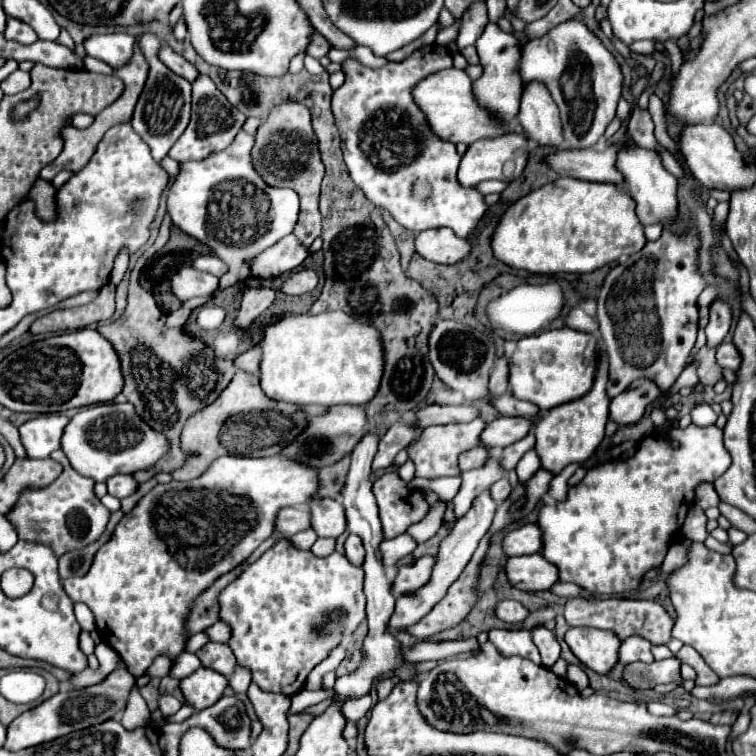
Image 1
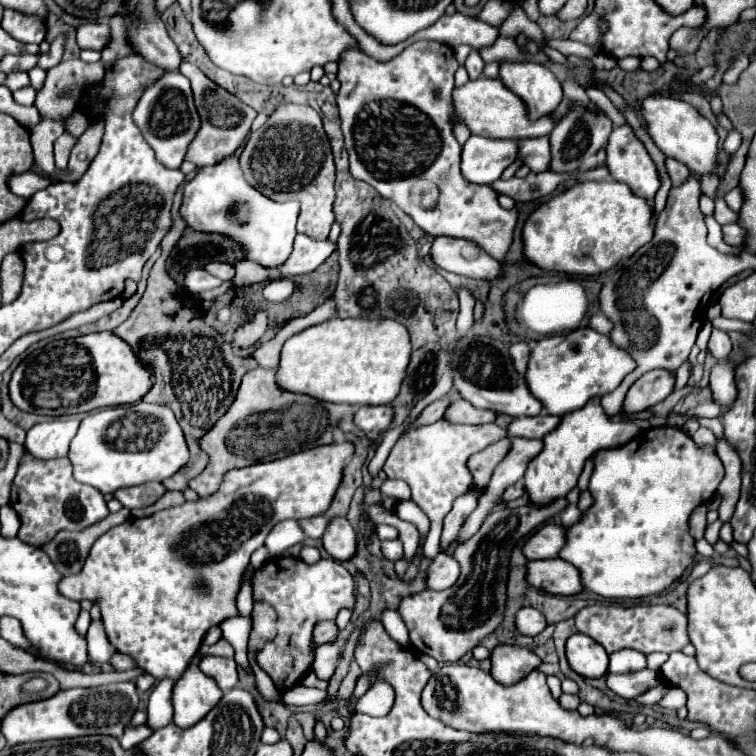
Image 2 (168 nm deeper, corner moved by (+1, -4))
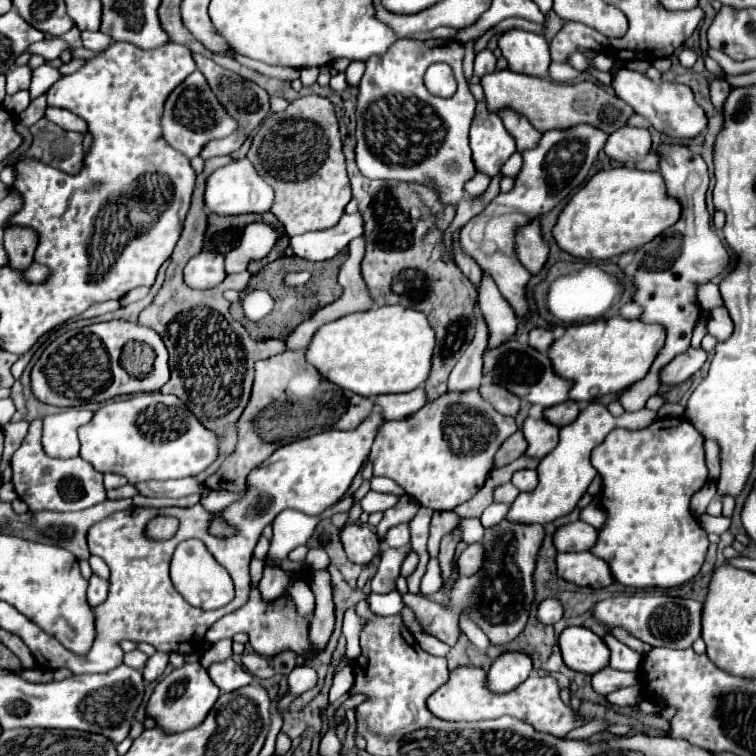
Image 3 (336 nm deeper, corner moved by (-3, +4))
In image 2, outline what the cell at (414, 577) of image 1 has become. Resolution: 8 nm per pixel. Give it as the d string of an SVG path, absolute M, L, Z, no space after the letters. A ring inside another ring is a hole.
M440 552L436 558L432 558L428 566L426 586L430 590L446 590L458 580L458 574L460 574L458 562L452 556Z

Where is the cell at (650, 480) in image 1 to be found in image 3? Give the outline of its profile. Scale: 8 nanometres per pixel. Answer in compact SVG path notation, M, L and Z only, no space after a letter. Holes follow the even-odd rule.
M658 418L654 424L650 424L648 428L642 428L642 430L626 430L626 428L618 428L618 430L612 430L606 440L592 452L592 464L594 468L598 470L598 474L602 476L602 482L604 482L604 490L602 490L602 506L606 508L608 512L608 522L606 526L600 530L600 538L596 542L596 546L592 548L592 552L600 558L604 558L608 564L610 564L610 570L614 574L614 580L624 584L624 586L634 586L634 588L672 588L672 586L680 586L688 580L692 580L704 560L706 560L706 552L708 552L708 536L706 532L698 526L698 522L694 520L692 512L690 512L690 498L706 484L708 480L708 468L706 468L706 454L704 454L704 438L702 434L698 434L698 430L694 426L690 426L688 420L684 418Z

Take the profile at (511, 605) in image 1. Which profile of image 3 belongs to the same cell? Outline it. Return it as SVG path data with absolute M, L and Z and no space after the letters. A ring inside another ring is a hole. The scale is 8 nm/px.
M546 598L544 602L540 602L536 618L542 624L556 624L562 616L564 616L564 606L556 598Z

